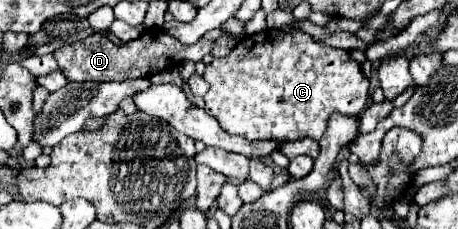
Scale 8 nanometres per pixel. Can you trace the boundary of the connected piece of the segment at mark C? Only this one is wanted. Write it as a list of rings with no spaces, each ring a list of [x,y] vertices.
[[[266,28],[258,34],[244,36],[228,56],[214,58],[206,66],[204,78],[210,84],[210,90],[204,96],[204,110],[214,116],[226,132],[240,134],[248,140],[320,140],[328,118],[334,112],[358,116],[368,106],[370,82],[362,74],[360,64],[352,60],[346,50],[318,44],[304,32],[282,32]]]

